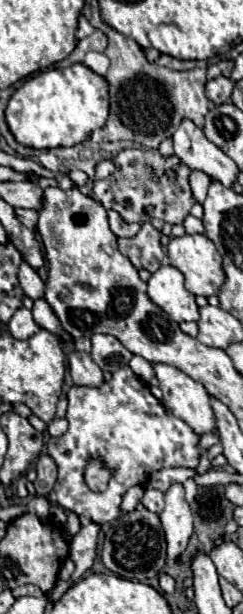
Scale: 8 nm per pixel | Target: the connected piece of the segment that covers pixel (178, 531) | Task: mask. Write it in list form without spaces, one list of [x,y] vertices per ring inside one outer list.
[[[179,483],[171,485],[169,491],[165,493],[165,509],[159,513],[159,517],[167,539],[169,561],[179,561],[193,533],[191,509],[189,503],[185,501],[185,491]]]

